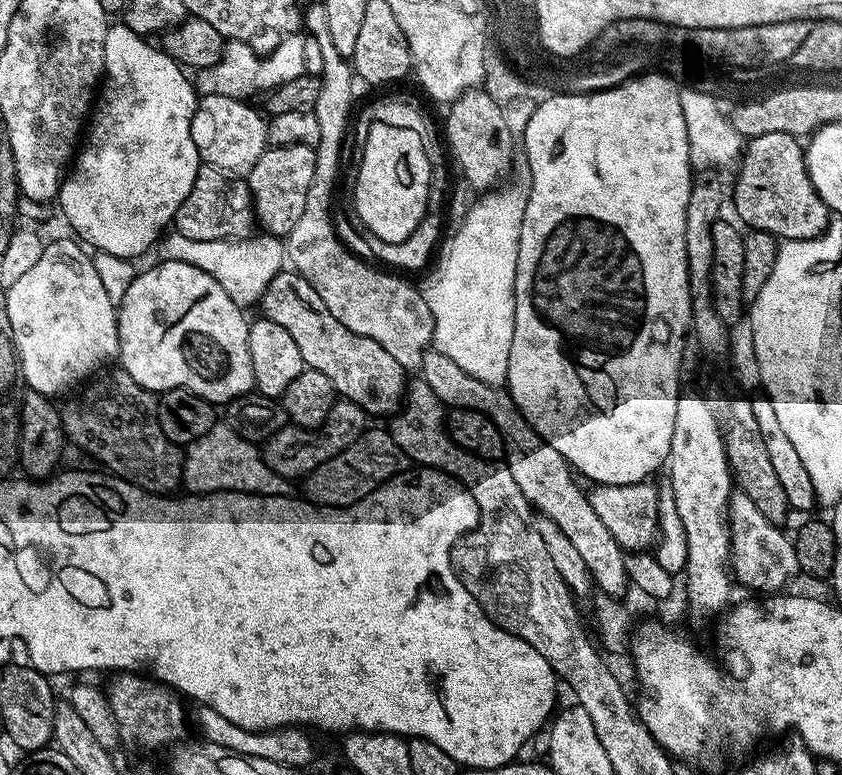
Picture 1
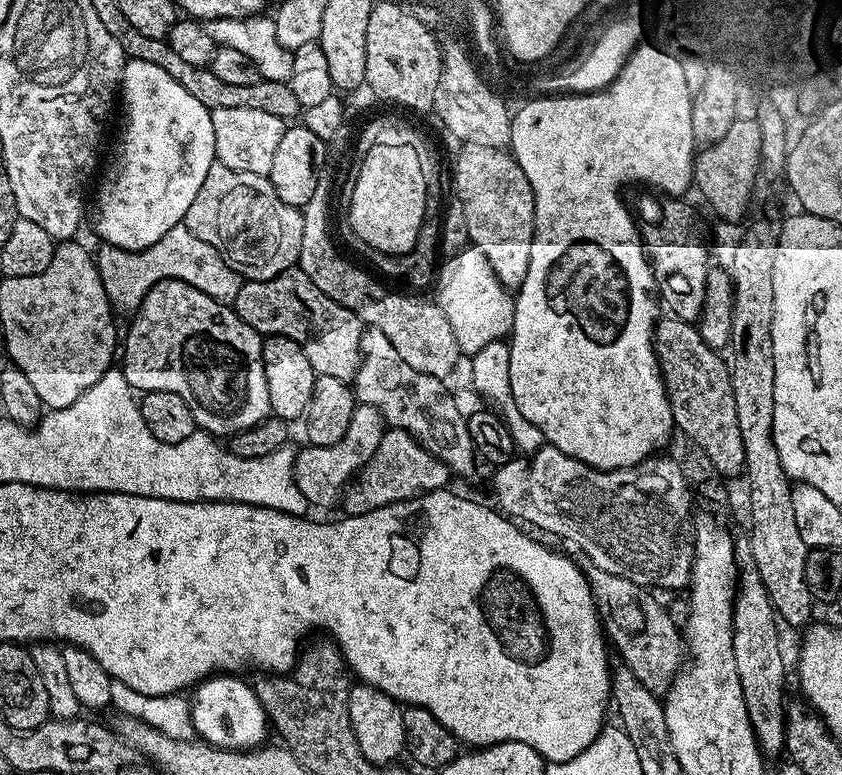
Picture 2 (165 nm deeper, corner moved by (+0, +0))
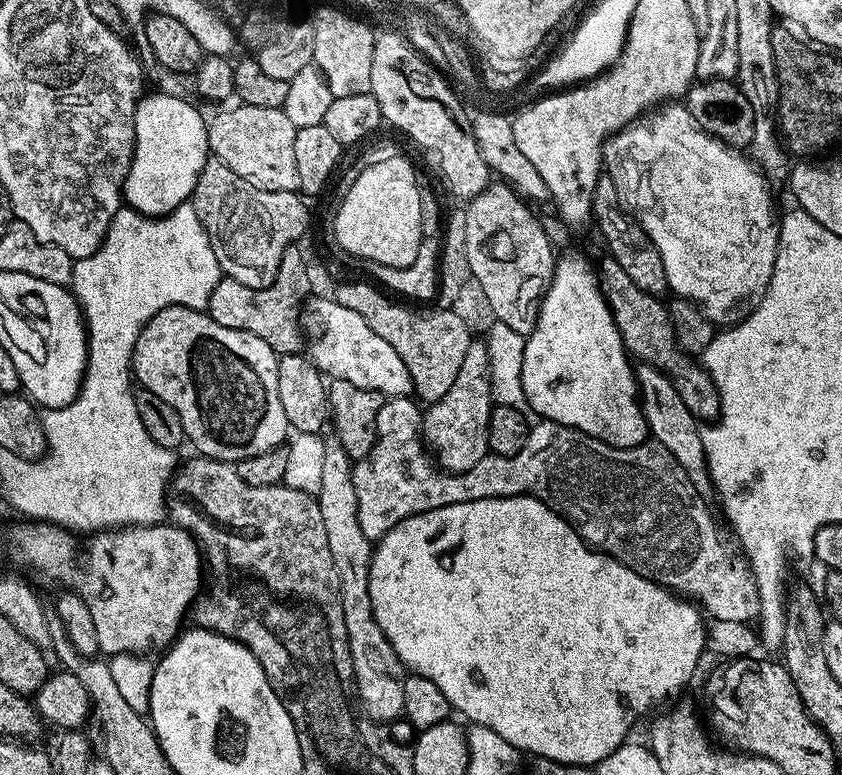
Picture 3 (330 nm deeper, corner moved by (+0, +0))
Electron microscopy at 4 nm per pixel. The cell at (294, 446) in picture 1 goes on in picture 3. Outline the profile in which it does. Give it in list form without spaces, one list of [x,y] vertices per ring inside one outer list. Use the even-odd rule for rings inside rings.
[[[412,396],[387,397],[384,405],[378,410],[378,418],[376,419],[376,445],[372,447],[370,454],[366,454],[366,458],[355,461],[352,466],[354,494],[358,502],[358,522],[362,526],[362,534],[366,534],[366,538],[370,541],[379,542],[391,528],[398,526],[398,522],[402,522],[414,514],[422,514],[426,510],[438,510],[442,506],[454,506],[458,502],[474,502],[482,498],[533,496],[541,500],[546,506],[553,508],[588,543],[589,548],[598,552],[604,552],[608,556],[613,556],[614,559],[625,564],[630,570],[642,574],[642,578],[653,580],[655,584],[660,584],[663,588],[669,588],[677,596],[682,596],[695,602],[712,620],[747,624],[755,621],[759,617],[760,598],[758,596],[758,586],[756,585],[755,578],[752,577],[752,570],[748,566],[747,559],[739,551],[736,551],[737,553],[732,552],[731,546],[724,541],[724,536],[720,533],[720,528],[716,525],[716,520],[712,517],[712,512],[708,509],[707,502],[704,501],[707,499],[701,493],[697,492],[696,487],[689,482],[686,478],[686,470],[682,470],[682,466],[678,466],[674,454],[670,454],[670,450],[666,450],[666,446],[662,446],[657,440],[649,438],[643,444],[639,444],[633,448],[615,448],[598,438],[590,438],[570,426],[556,424],[553,420],[541,419],[536,423],[540,424],[533,423],[529,427],[526,442],[522,446],[522,450],[518,450],[518,454],[514,454],[513,456],[494,456],[489,454],[482,458],[482,462],[478,462],[478,466],[470,466],[470,470],[454,473],[445,472],[443,468],[438,466],[437,461],[426,451],[426,445],[422,439],[421,405]]]

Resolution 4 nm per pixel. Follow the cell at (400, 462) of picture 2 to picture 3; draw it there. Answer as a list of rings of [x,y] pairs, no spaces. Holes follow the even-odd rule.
[[[476,338],[466,350],[466,358],[458,370],[458,378],[454,378],[454,386],[450,386],[450,390],[446,390],[442,398],[431,401],[422,412],[422,439],[445,472],[465,472],[470,470],[470,466],[478,466],[478,462],[489,455],[488,427],[493,407],[492,387],[488,381],[488,350],[485,341]]]

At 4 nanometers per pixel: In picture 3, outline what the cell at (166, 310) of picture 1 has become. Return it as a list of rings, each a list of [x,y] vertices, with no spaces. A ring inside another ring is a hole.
[[[171,304],[166,310],[158,310],[146,322],[142,334],[138,334],[131,369],[139,387],[158,394],[162,402],[178,410],[187,443],[192,443],[199,455],[235,462],[254,458],[254,454],[266,454],[266,450],[281,447],[289,439],[282,398],[278,398],[279,365],[278,354],[262,338],[254,338],[254,334],[242,330],[230,330],[230,326],[218,326],[207,311],[199,308]]]

